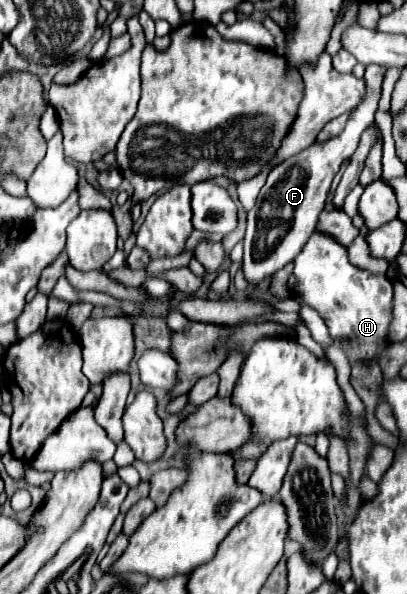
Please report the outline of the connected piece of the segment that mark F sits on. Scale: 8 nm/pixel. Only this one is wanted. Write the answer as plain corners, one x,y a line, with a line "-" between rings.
372,64
366,68
364,72
366,94
352,110
346,128
342,130
340,136
324,144
312,144
308,150
302,150
300,154
280,162
270,170
268,180
258,194
256,206
248,212
248,224
244,236
242,266
244,266
244,276
252,286
258,286
264,278
270,278
274,272
278,272
288,262
292,262
300,254
308,238
312,236
316,228
316,218
324,210
324,202
328,198
334,174
340,170
340,164
356,152
362,132
374,124
374,114
378,110
384,74
386,74
384,66

